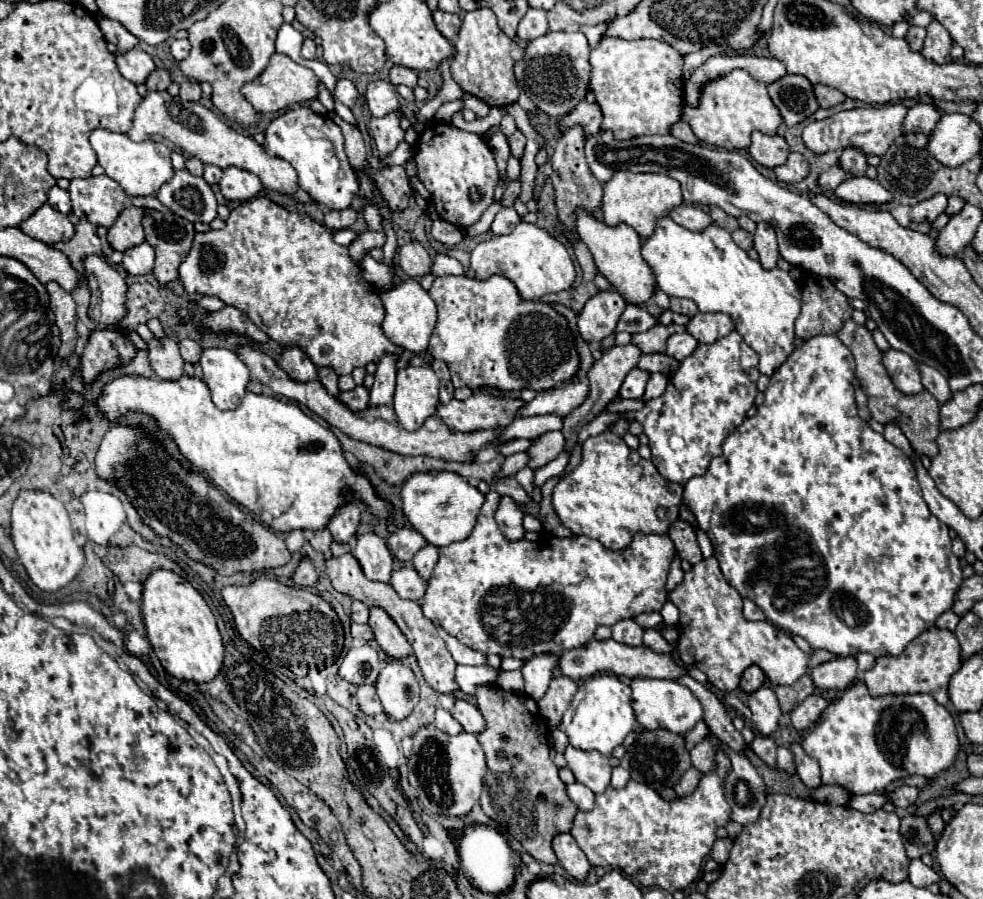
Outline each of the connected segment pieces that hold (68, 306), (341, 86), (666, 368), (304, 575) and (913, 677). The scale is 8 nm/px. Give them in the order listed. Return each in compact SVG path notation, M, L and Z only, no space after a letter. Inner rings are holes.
M48 282L46 290L50 294L50 306L52 312L56 314L56 326L60 330L60 350L58 356L60 360L66 360L74 354L74 346L78 340L76 334L76 304L70 292L66 292L64 288L60 288L56 282Z
M340 78L340 80L338 80L338 84L336 84L336 90L334 90L334 96L336 96L342 104L346 104L348 108L352 108L352 106L356 104L358 90L356 90L356 86L354 86L350 80Z
M642 354L638 362L638 368L644 372L662 372L666 376L676 372L678 366L680 362L674 358L668 358L668 354Z
M308 558L300 560L300 566L296 568L292 580L298 586L314 586L316 584L316 570L314 570L314 566L312 566L312 562Z
M930 628L916 636L900 656L882 656L876 666L864 674L864 684L868 692L876 696L884 694L932 694L942 706L948 704L948 682L954 672L962 666L960 644L950 630Z

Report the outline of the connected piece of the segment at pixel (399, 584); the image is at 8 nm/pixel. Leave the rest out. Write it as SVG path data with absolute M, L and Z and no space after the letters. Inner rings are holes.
M414 568L394 570L388 584L398 592L400 598L408 598L414 602L418 602L424 596L424 590L428 586L428 582L424 582Z

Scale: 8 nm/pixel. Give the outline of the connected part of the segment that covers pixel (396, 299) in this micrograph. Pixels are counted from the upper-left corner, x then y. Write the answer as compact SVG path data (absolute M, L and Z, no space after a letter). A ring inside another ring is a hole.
M408 280L404 284L398 284L392 290L380 292L380 300L386 310L382 330L390 338L390 342L396 346L402 346L404 350L410 350L414 354L424 354L428 348L430 334L436 326L436 304L428 296L428 292L416 280Z

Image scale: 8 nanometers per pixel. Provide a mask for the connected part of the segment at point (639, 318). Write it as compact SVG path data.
M628 304L620 316L620 322L616 324L616 332L626 330L630 334L638 334L638 332L646 332L652 326L656 326L658 318L650 316L642 306L632 306Z

